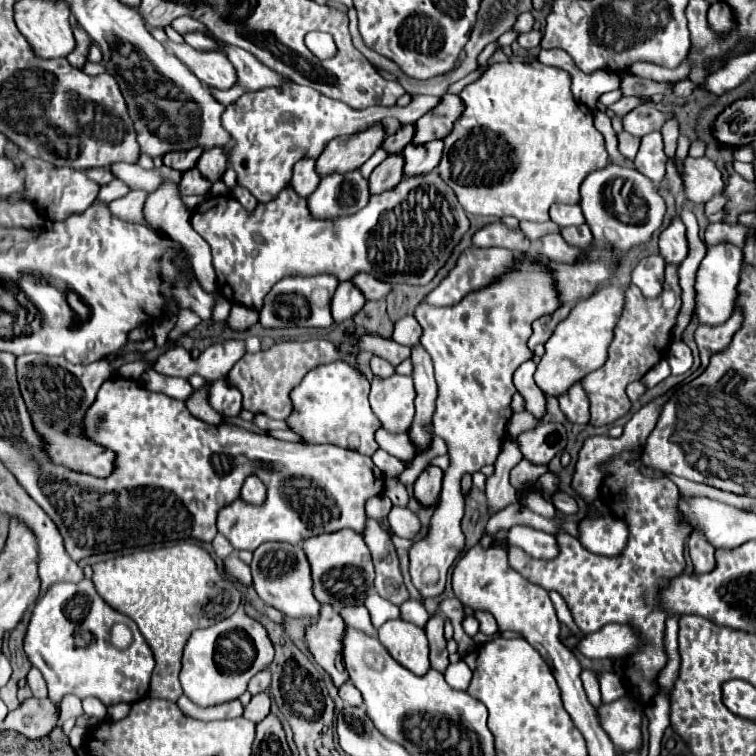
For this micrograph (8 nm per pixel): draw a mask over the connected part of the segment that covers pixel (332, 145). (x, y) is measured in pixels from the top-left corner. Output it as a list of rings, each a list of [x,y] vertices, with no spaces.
[[[380,123],[350,137],[332,139],[316,159],[318,175],[326,177],[326,173],[350,173],[358,169],[382,145],[382,141],[384,129]]]

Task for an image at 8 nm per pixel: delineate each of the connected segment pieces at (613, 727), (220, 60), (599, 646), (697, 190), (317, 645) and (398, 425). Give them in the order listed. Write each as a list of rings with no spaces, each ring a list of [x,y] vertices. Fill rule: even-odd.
[[[618,699],[610,705],[600,705],[596,713],[602,729],[608,733],[616,749],[632,751],[640,747],[640,723],[644,717],[644,709],[634,707],[630,699]]]
[[[168,43],[168,49],[208,87],[230,89],[238,83],[238,77],[234,75],[234,65],[230,65],[230,61],[226,61],[226,55],[220,51],[202,53],[186,43]]]
[[[604,625],[600,631],[586,635],[578,649],[588,659],[612,659],[624,657],[638,647],[638,637],[628,625]]]
[[[688,157],[684,163],[684,193],[692,203],[708,203],[712,197],[724,191],[724,179],[720,169],[708,159]]]
[[[322,605],[322,613],[306,627],[304,643],[316,659],[316,663],[332,677],[334,685],[340,687],[348,673],[342,661],[342,629],[344,621],[330,605]]]
[[[394,373],[394,377],[374,377],[370,389],[370,405],[382,427],[390,433],[408,431],[414,419],[414,385],[410,377]]]

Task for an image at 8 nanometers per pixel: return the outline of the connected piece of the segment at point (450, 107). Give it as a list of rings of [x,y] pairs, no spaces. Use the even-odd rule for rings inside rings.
[[[444,95],[442,103],[436,109],[432,109],[430,113],[426,113],[426,117],[420,117],[416,121],[412,143],[424,145],[434,139],[444,139],[450,133],[454,121],[460,117],[458,113],[462,113],[460,97],[458,95]]]

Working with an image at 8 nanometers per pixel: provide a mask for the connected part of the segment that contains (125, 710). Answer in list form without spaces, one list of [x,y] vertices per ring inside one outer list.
[[[118,703],[108,707],[107,717],[110,721],[118,721],[128,715],[131,705],[127,703]]]

